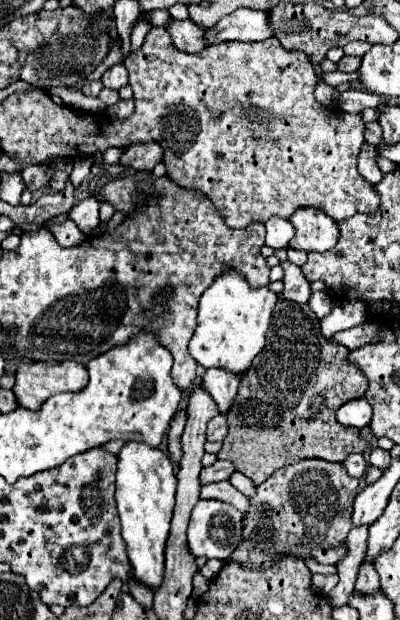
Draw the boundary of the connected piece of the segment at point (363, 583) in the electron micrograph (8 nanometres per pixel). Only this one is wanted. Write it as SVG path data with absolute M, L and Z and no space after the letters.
M363 561L361 569L359 569L355 591L363 593L363 595L373 595L377 589L379 589L379 575L375 571L375 565L367 565L367 561Z

